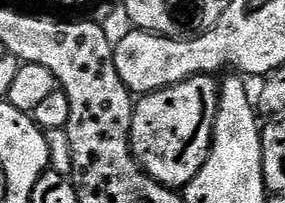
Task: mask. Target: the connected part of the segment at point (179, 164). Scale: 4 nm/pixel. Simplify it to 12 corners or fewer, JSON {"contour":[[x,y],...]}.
{"contour":[[217,82],[143,94],[132,154],[163,185],[189,185],[212,149]]}

